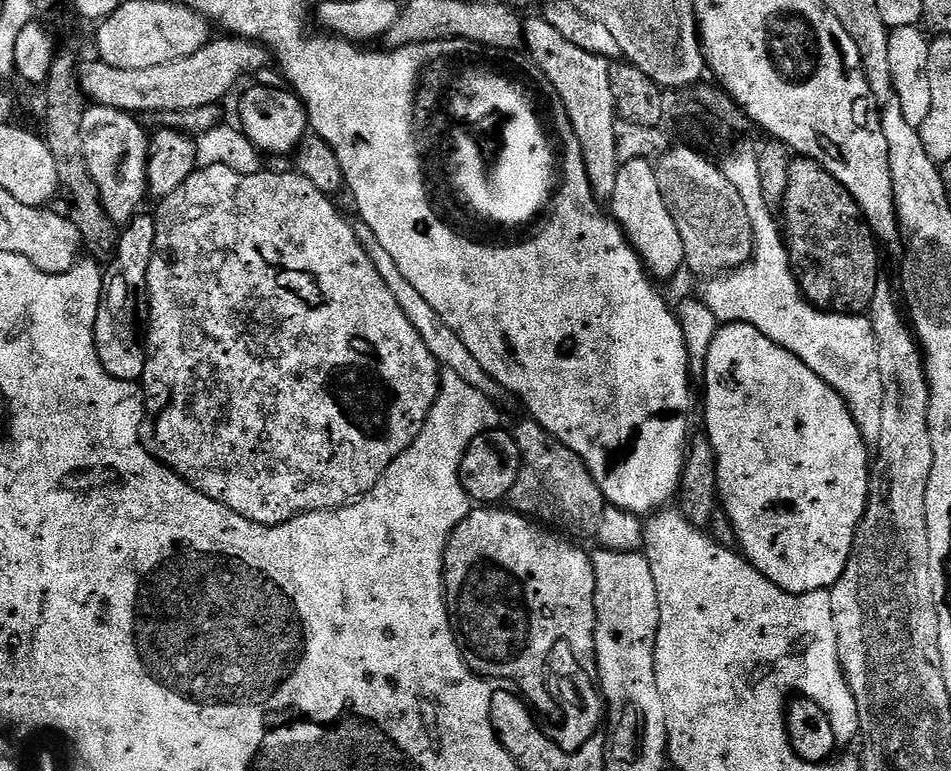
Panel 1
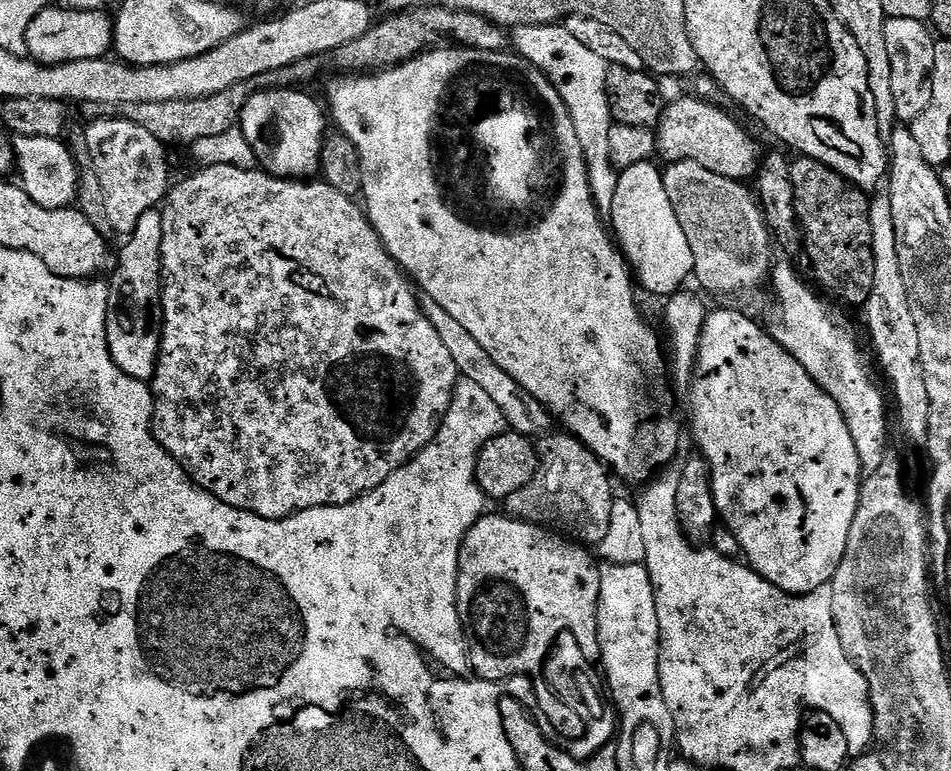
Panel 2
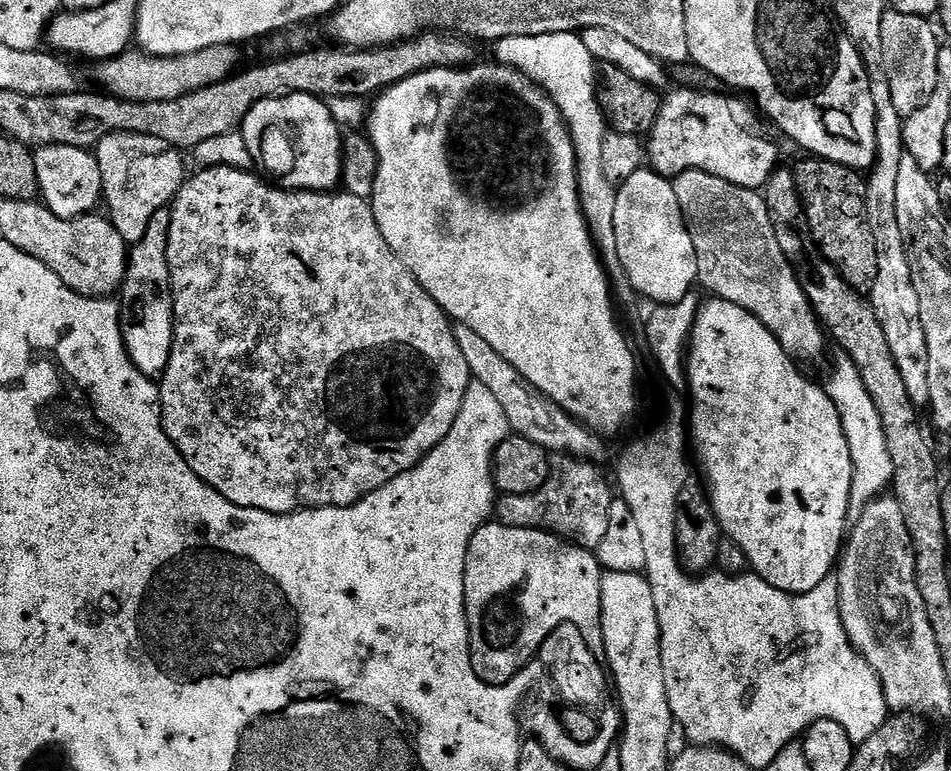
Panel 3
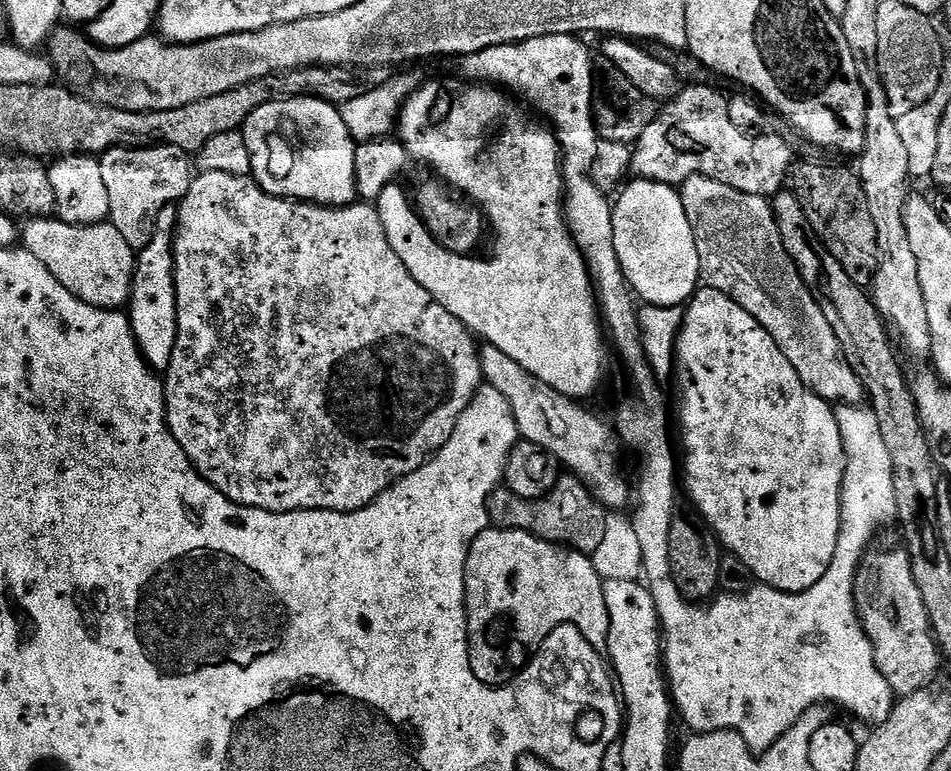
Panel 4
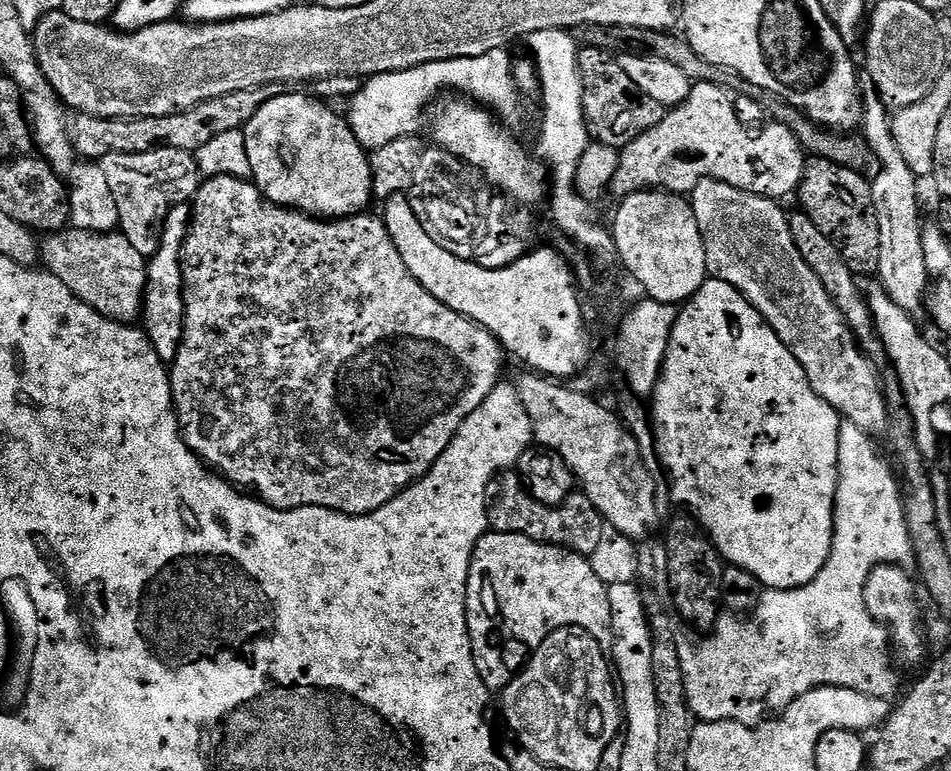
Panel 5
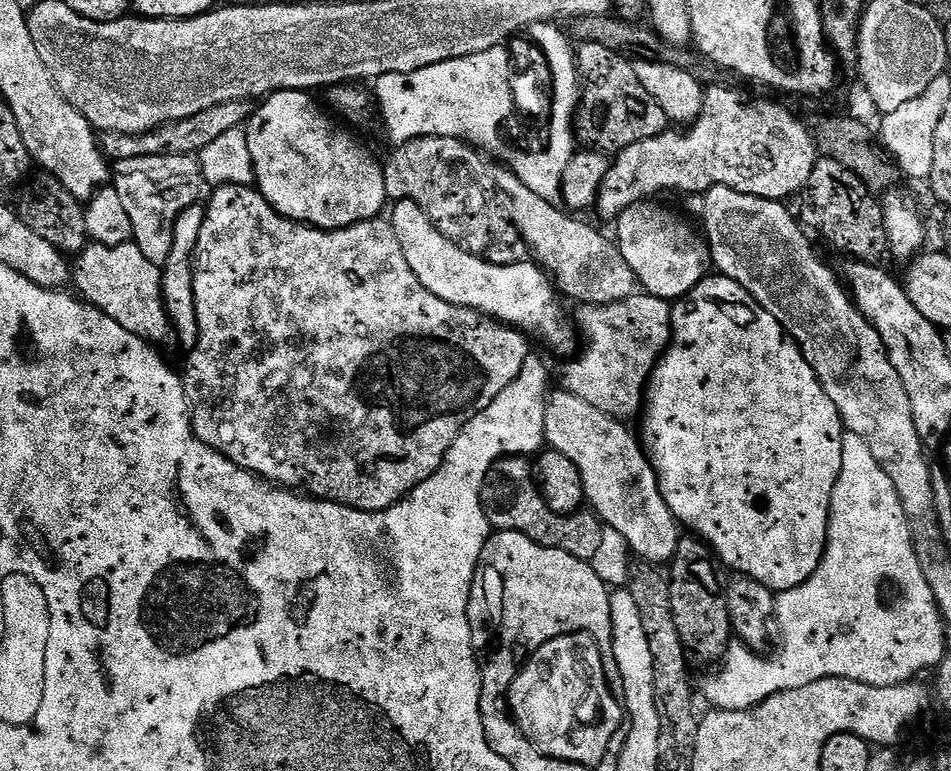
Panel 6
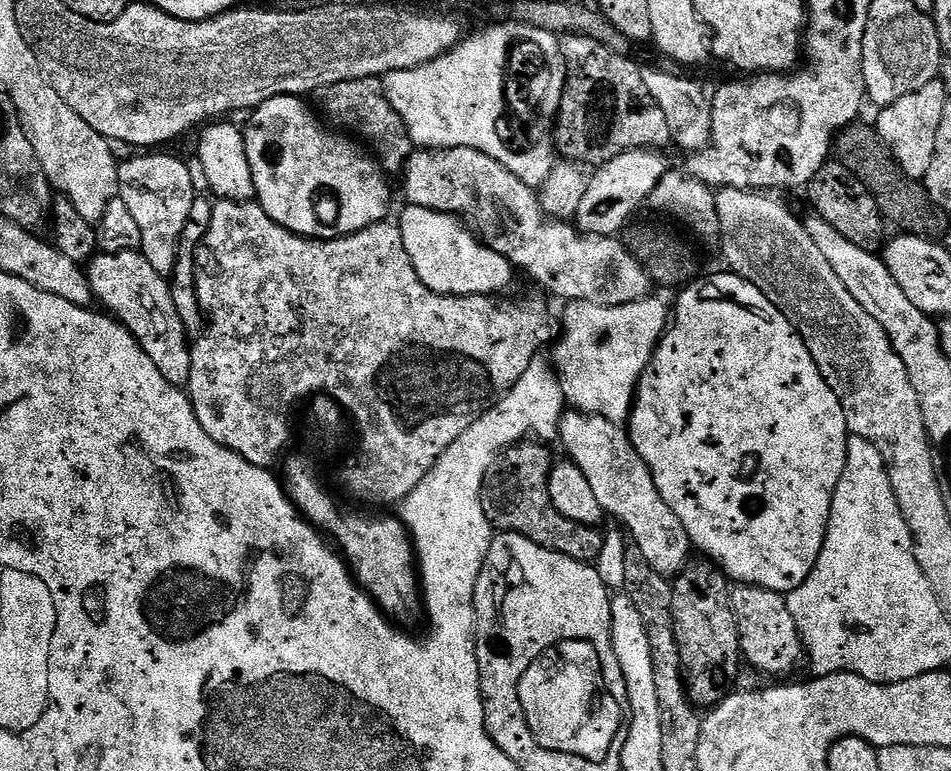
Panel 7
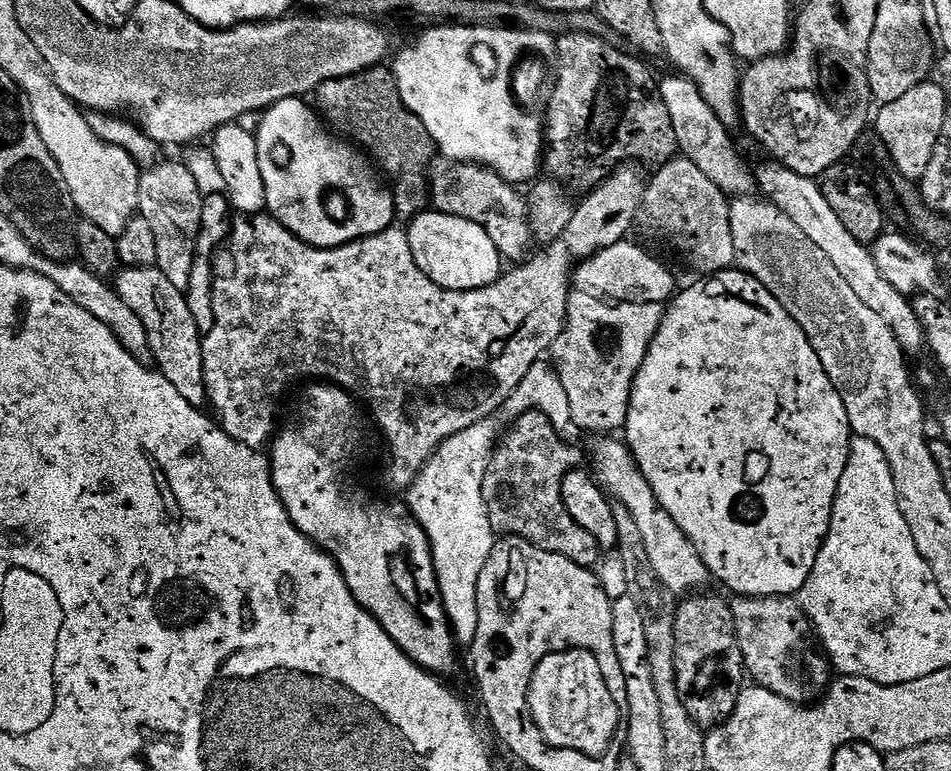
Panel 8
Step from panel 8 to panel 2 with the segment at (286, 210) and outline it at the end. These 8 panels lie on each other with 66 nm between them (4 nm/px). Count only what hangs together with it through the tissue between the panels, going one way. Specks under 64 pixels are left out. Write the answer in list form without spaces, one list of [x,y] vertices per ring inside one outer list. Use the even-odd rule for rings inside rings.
[[[270,88],[267,90],[253,91],[252,97],[246,102],[246,106],[240,115],[238,125],[243,132],[246,142],[256,155],[257,165],[269,176],[278,176],[281,178],[312,178],[320,172],[320,151],[324,148],[324,137],[326,127],[326,112],[321,104],[312,96],[307,96],[304,90],[290,88]]]

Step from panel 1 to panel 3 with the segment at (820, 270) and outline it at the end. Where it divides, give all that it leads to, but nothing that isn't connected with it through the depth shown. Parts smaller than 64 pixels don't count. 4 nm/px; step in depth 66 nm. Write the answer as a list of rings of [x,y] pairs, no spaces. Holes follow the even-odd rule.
[[[804,158],[794,171],[817,248],[854,291],[871,293],[874,278],[878,278],[878,246],[874,246],[874,230],[866,210],[865,177],[855,168],[815,158]]]

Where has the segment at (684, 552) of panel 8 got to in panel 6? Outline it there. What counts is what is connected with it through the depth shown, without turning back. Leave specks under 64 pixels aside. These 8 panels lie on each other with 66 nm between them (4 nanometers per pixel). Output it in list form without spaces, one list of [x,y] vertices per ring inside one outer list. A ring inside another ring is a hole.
[[[563,390],[553,391],[544,405],[547,447],[558,454],[566,454],[566,458],[578,466],[587,507],[592,507],[605,525],[618,530],[641,561],[664,566],[678,550],[682,525],[662,498],[656,471],[637,433],[635,436],[628,427],[625,421],[616,420],[598,410],[598,406],[590,406],[590,402],[582,402],[582,398]]]

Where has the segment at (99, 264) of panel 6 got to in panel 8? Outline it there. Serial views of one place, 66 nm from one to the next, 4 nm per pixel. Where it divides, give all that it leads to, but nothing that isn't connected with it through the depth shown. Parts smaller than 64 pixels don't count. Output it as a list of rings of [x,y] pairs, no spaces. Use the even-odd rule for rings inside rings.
[[[121,267],[114,276],[117,295],[138,316],[146,330],[148,350],[155,367],[190,402],[195,408],[203,409],[207,392],[204,389],[204,367],[202,366],[202,328],[192,321],[188,313],[188,304],[184,301],[185,293],[174,286],[153,267]]]

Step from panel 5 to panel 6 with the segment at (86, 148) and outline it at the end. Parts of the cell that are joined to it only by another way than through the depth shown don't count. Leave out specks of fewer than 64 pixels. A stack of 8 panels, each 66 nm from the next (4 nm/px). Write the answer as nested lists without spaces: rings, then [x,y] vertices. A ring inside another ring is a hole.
[[[231,100],[222,102],[222,106],[210,106],[210,110],[202,110],[202,114],[182,118],[173,124],[163,124],[161,128],[143,132],[140,136],[105,132],[99,137],[98,143],[101,152],[112,162],[143,156],[191,156],[199,154],[214,138],[221,137],[226,131],[247,125],[253,111],[249,101]]]

